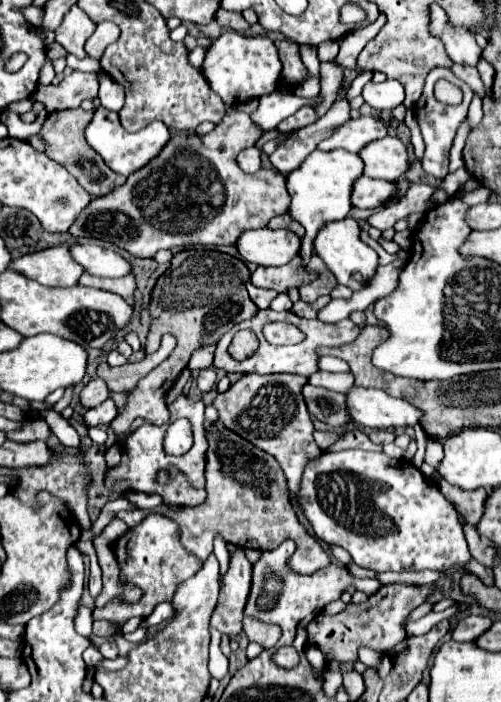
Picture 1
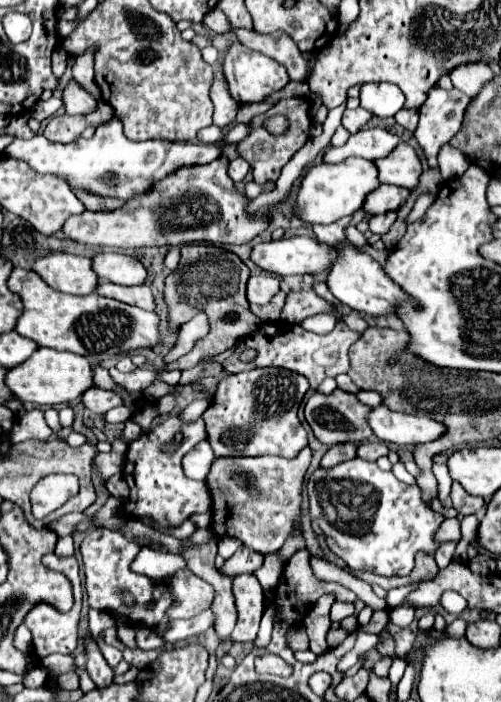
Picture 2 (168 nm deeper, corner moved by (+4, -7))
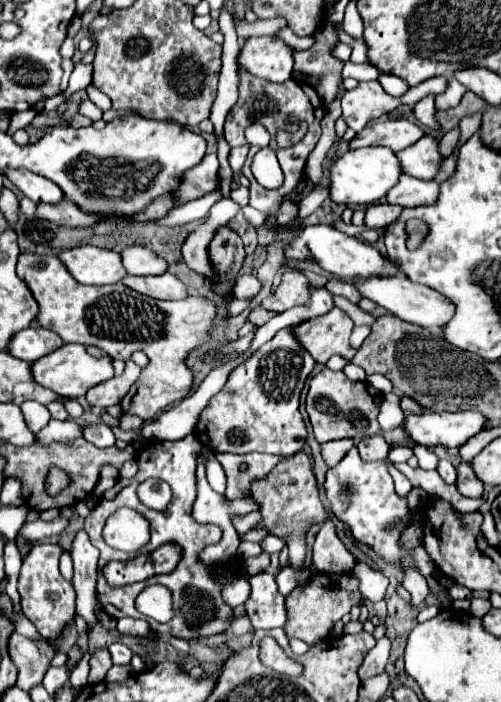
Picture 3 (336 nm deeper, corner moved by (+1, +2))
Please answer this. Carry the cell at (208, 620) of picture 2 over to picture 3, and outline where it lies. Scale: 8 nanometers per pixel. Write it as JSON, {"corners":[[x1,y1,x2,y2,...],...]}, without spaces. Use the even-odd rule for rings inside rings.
{"corners":[[241,574,237,580,229,582,223,586,221,590,221,598,227,606,235,608,235,606,241,606,247,598,249,598,249,584,247,584,247,576]]}

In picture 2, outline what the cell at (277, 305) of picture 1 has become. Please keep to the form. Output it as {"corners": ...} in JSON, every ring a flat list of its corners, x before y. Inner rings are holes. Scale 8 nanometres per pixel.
{"corners":[[348,157,342,163,314,165,302,179,302,187,296,199,296,215,310,225,334,223,340,217,354,215,358,209,362,209,366,195,372,193,378,185,380,185,378,167,374,167,374,161,370,159]]}

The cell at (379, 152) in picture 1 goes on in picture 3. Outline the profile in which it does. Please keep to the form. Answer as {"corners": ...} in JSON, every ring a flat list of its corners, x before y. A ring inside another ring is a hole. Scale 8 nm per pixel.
{"corners":[[423,136,415,144,399,150,397,158,405,174,421,180,433,180,443,160,437,150,437,140,433,136]]}

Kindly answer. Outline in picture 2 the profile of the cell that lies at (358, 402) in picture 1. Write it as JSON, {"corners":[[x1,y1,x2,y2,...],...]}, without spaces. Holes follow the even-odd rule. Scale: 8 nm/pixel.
{"corners":[[384,405,372,409,368,421,370,421,370,427,374,429,374,435,380,441,394,443,400,447,436,441,438,437,442,437,446,433,446,427,430,417,390,411]]}

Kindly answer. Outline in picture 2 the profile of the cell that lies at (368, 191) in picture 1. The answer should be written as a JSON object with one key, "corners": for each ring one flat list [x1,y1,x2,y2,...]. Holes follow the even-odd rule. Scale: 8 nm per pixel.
{"corners":[[380,185,374,195,368,195,364,201,364,211,370,215,380,215,388,211,398,211,406,199,410,197,410,191,404,187,394,185]]}

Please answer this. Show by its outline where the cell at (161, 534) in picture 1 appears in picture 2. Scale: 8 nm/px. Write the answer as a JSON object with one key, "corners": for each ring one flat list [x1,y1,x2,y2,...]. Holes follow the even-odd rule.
{"corners":[[180,569,170,577,170,593,176,601,168,611,170,619,190,619,208,609,214,599,214,587,188,569]]}

